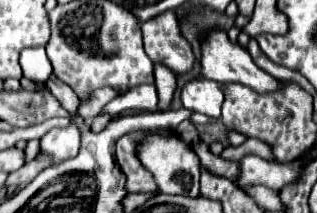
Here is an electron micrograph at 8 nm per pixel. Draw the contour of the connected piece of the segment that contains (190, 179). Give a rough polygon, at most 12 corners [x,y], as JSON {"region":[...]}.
{"region":[[175,132],[135,148],[163,194],[199,196],[201,162]]}

